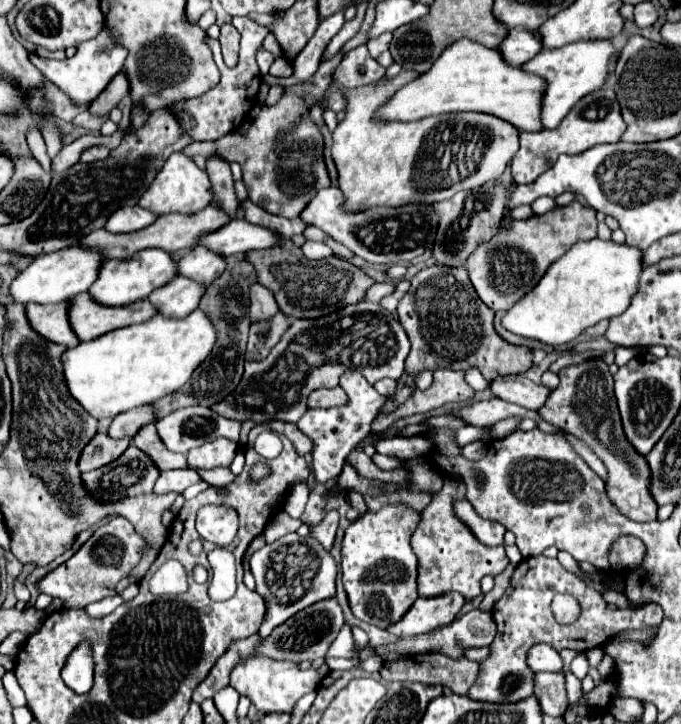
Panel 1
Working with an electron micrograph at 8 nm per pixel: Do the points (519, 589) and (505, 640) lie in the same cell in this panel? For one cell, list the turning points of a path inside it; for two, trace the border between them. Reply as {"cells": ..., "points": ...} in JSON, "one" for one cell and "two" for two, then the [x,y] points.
{"cells":"one","points":[[512,644]]}

